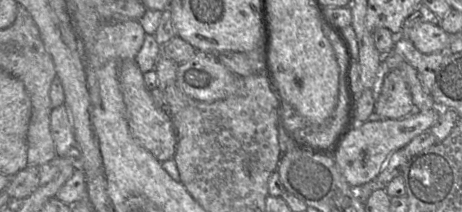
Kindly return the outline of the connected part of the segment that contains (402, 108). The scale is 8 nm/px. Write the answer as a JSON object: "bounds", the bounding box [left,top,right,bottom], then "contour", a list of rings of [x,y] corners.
{"bounds":[373,70,415,119],"contour":[[[397,70],[390,71],[383,79],[380,93],[374,103],[373,118],[402,119],[415,111],[410,90]]]}

